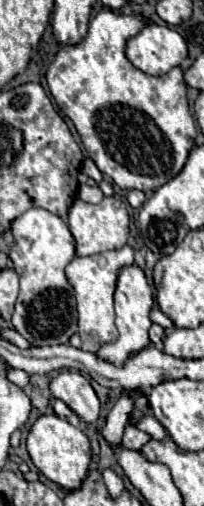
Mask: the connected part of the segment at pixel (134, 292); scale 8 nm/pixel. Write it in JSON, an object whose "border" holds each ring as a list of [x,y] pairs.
{"border":[[[132,264],[132,266],[124,266],[118,274],[118,280],[116,280],[116,292],[114,292],[114,308],[116,308],[116,326],[118,326],[118,332],[120,332],[120,338],[112,344],[106,344],[102,346],[96,354],[100,358],[106,358],[108,362],[114,362],[116,366],[122,366],[122,362],[126,362],[126,358],[132,354],[132,352],[140,352],[142,348],[146,348],[150,344],[148,340],[148,328],[152,326],[148,314],[150,314],[150,308],[154,304],[154,296],[152,296],[152,288],[146,280],[146,274],[144,270],[138,266],[138,264]]]}

